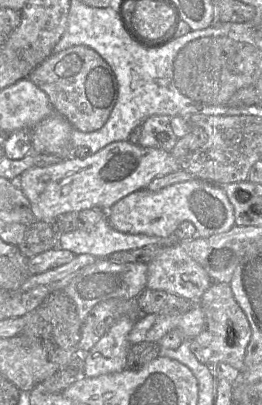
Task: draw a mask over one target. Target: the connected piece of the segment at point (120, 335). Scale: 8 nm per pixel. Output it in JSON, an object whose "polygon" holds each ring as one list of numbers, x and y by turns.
{"polygon":[[121,317,98,342,85,352,83,374,93,378,118,373,127,368,127,355,132,344,128,335,137,319]]}

